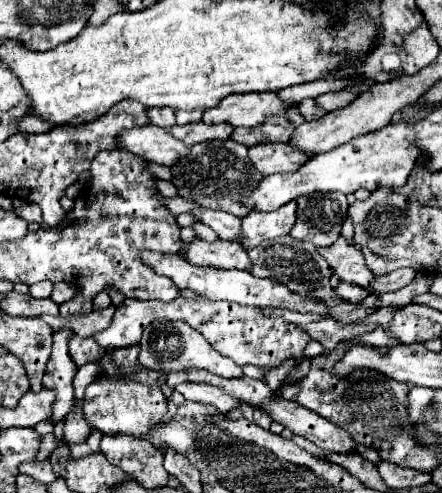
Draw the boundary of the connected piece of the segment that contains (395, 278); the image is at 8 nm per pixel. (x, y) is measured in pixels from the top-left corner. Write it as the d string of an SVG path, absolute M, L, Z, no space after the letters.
M399 268L391 274L385 274L385 276L379 276L371 282L369 286L369 292L371 294L379 294L379 292L395 292L403 286L407 286L411 280L415 278L415 272L411 268Z

